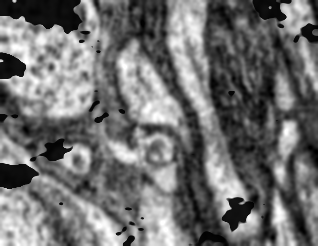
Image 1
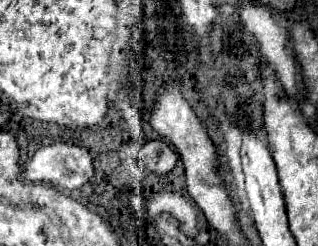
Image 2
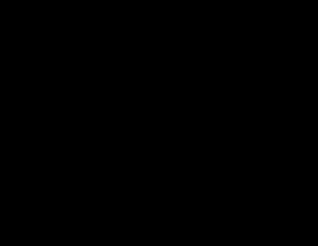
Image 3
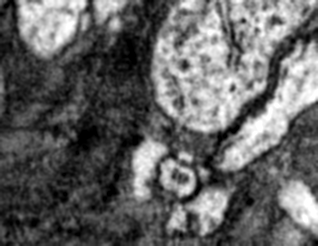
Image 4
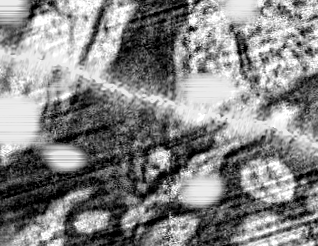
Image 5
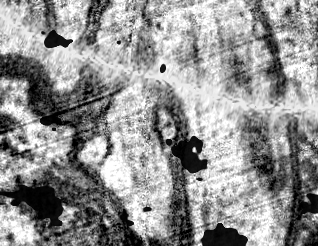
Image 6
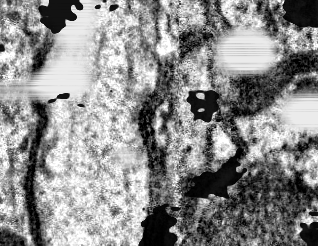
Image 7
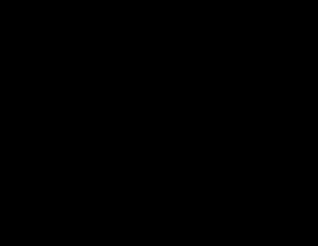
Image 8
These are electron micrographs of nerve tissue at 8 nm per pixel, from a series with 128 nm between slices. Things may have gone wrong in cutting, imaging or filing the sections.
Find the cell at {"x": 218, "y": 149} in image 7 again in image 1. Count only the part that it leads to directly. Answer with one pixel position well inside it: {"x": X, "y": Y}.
{"x": 76, "y": 158}

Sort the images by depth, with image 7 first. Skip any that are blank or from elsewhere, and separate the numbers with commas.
7, 6, 1, 2, 5, 4

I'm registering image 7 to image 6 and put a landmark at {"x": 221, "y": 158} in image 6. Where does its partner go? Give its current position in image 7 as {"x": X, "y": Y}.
{"x": 103, "y": 157}

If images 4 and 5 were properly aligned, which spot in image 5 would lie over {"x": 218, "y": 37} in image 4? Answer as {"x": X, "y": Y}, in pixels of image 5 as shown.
{"x": 228, "y": 40}

